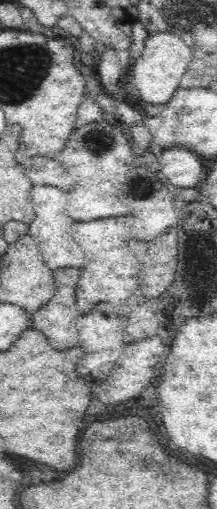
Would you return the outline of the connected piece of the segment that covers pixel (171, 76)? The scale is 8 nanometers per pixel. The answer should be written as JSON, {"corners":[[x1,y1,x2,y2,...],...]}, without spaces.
{"corners":[[159,32,149,35,144,41,141,54,136,58,134,71,134,87,139,91,139,98,147,104,162,104,174,96,180,87,180,80,187,72,189,63,192,61,191,49,179,35,169,32]]}

